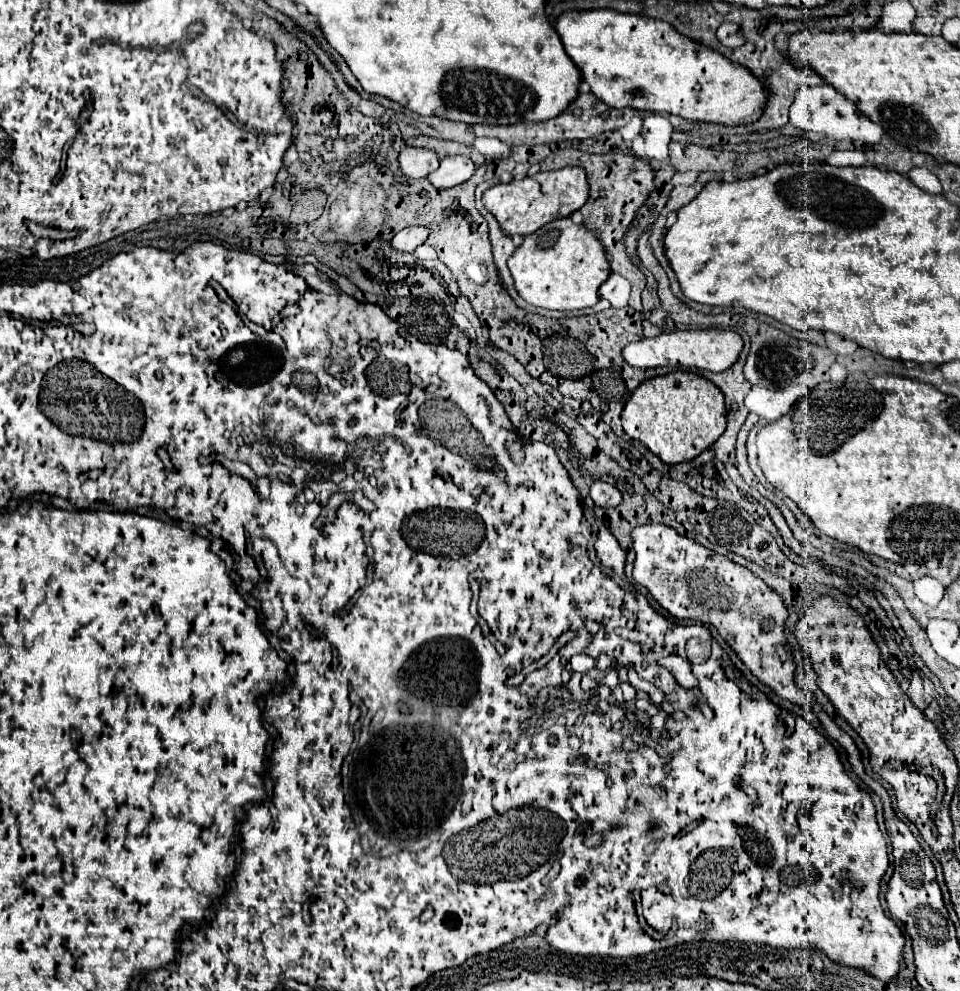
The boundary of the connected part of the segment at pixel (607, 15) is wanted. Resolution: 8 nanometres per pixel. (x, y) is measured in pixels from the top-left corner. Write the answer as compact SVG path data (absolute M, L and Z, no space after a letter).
M569 10L555 20L555 32L561 38L567 56L579 68L581 80L589 84L591 94L611 108L667 112L703 122L743 124L759 118L759 106L765 106L767 92L753 74L747 74L741 66L715 54L715 50L707 50L705 46L699 46L699 42L681 36L671 24L661 20L615 10Z

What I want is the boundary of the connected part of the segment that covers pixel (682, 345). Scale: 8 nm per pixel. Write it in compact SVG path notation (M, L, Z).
M685 330L685 332L671 332L661 334L657 338L643 338L639 342L631 342L623 348L623 358L627 364L649 370L661 366L673 368L697 368L709 372L725 372L731 368L743 350L743 340L737 332L727 330Z

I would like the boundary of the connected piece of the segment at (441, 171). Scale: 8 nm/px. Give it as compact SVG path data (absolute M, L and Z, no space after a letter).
M445 156L441 160L441 166L435 172L431 172L427 178L435 188L445 190L445 188L453 188L457 184L467 182L473 176L473 172L475 172L475 164L471 162L471 158Z

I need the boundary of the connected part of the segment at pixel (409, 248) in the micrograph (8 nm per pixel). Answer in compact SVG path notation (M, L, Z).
M409 226L409 228L405 228L405 230L401 230L399 234L393 236L391 246L393 246L395 250L399 250L399 252L411 254L411 252L415 252L415 248L417 248L419 244L423 244L423 242L427 240L427 236L429 236L429 228Z

